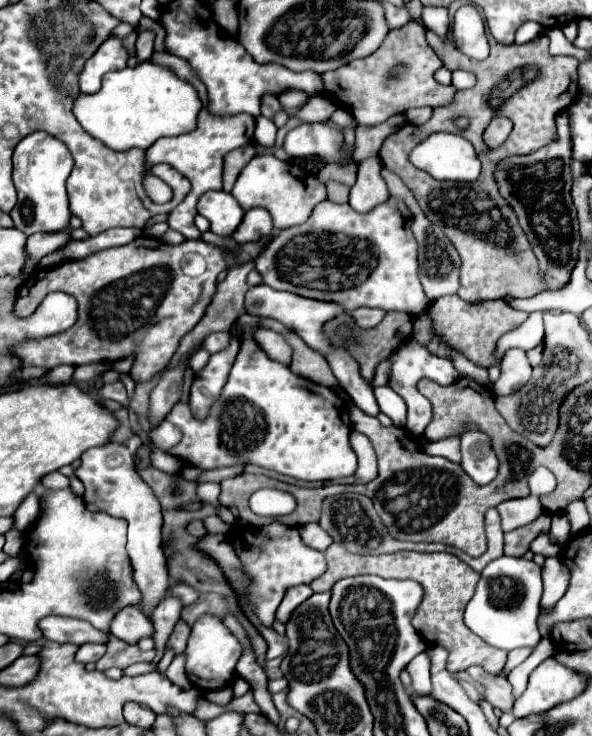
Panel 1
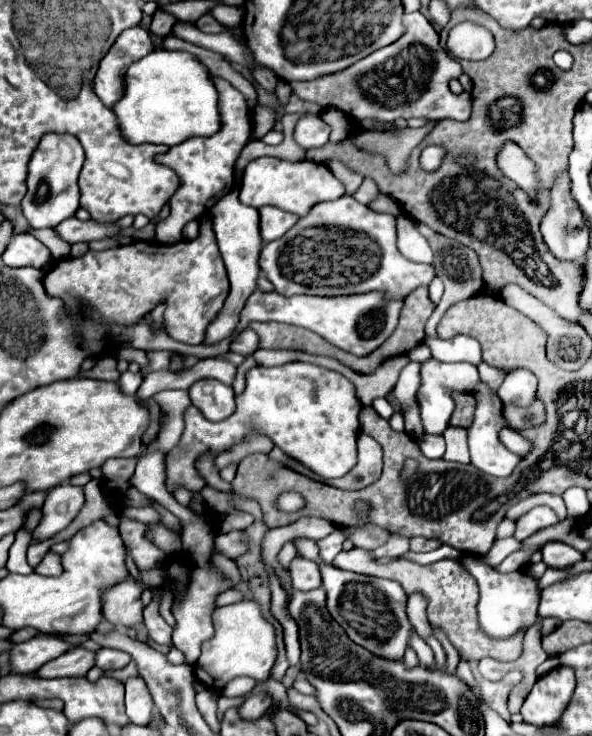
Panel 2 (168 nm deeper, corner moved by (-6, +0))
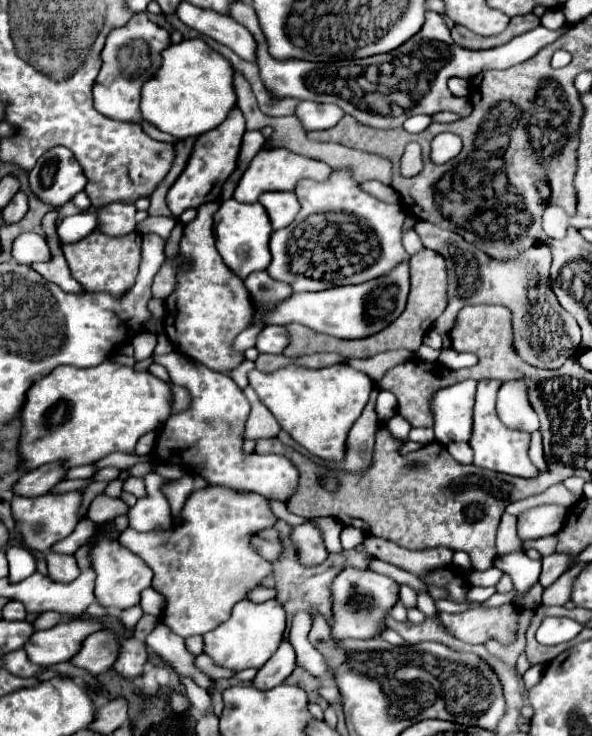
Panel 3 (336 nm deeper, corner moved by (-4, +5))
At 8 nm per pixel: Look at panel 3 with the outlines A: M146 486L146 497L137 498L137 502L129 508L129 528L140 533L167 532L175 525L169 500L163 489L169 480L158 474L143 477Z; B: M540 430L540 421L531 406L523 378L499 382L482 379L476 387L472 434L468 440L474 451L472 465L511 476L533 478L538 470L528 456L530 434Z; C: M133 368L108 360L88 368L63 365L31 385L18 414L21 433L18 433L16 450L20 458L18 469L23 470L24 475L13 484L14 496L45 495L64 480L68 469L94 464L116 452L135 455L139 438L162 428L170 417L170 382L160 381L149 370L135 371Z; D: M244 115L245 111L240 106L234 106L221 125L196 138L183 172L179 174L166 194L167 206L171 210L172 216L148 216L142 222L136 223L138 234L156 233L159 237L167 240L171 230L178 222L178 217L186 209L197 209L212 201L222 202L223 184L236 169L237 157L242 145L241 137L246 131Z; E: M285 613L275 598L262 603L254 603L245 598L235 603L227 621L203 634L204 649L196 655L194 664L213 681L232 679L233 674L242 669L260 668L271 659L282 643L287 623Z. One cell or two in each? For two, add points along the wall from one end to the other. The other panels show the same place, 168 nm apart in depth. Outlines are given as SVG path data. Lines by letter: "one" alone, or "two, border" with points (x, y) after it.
A: one
B: two, border (502, 382), (497, 391), (495, 401), (497, 417), (511, 428), (530, 433)
C: two, border (65, 470), (58, 462), (49, 462), (24, 472)
D: one
E: two, border (202, 652), (218, 666), (229, 668), (235, 672)

